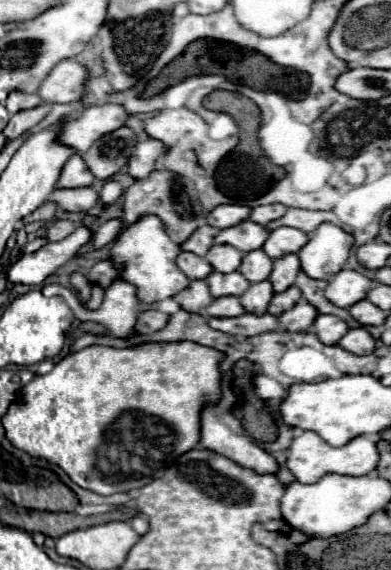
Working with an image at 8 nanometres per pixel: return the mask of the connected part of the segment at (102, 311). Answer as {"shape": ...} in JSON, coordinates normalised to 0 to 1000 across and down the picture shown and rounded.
{"shape":[[[299,489],[269,511],[263,535],[248,546],[223,546],[212,532],[197,525],[187,507],[171,507],[156,500],[110,500],[105,507],[115,521],[136,521],[136,518],[161,521],[197,560],[263,567],[304,595],[325,595],[330,588],[345,584],[345,563],[355,553],[355,525],[345,511],[350,507],[340,500]]]}

